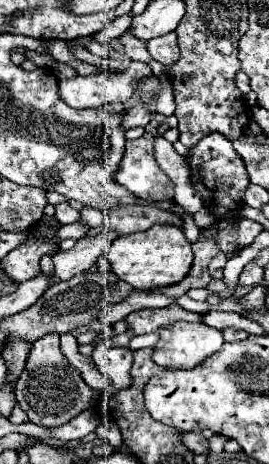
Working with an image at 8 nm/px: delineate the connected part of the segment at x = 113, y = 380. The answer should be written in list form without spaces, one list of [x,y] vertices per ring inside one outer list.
[[[97,337],[97,347],[93,351],[93,359],[97,369],[107,377],[109,387],[100,394],[99,399],[111,399],[115,391],[121,391],[125,387],[131,387],[131,365],[133,365],[133,353],[125,347],[117,349],[111,345],[111,341],[101,341],[103,337]]]

